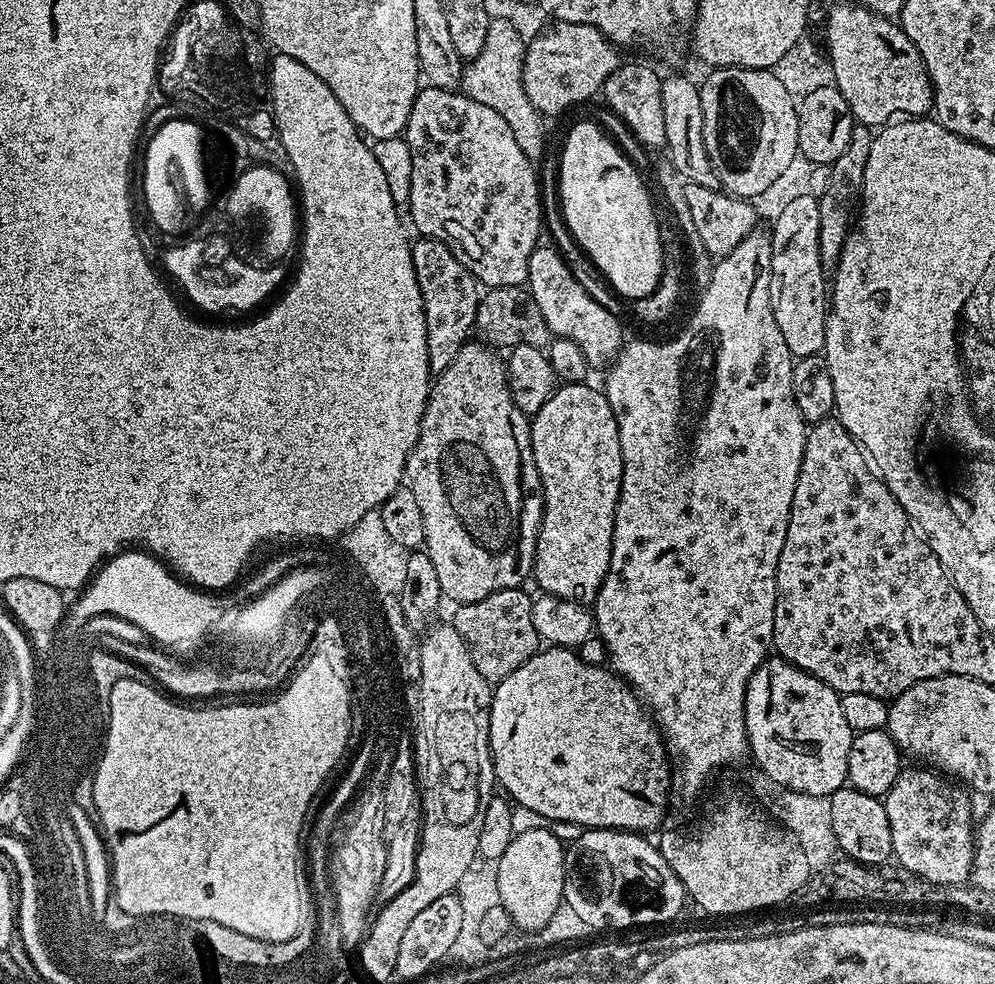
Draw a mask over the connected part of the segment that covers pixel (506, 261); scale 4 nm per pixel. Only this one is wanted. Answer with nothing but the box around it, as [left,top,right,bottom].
[402,86,542,289]

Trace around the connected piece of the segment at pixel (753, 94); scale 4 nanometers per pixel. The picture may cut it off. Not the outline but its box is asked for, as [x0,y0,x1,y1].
[700,68,800,198]

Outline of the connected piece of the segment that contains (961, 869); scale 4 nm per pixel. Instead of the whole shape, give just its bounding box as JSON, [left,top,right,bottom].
[883,767,972,884]

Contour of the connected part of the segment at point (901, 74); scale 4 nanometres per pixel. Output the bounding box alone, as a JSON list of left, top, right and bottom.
[826,2,933,126]

